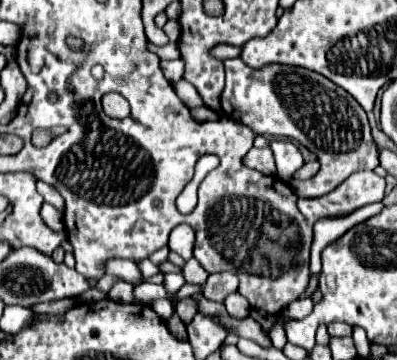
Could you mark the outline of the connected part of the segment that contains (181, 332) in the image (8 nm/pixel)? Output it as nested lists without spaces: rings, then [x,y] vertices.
[[[172,313],[170,319],[166,319],[166,327],[168,327],[168,331],[172,331],[172,335],[176,335],[176,339],[180,339],[180,341],[188,339],[186,325],[180,321],[180,317],[176,313]]]

